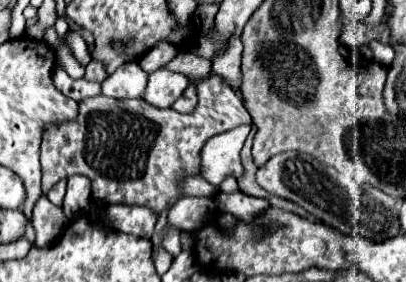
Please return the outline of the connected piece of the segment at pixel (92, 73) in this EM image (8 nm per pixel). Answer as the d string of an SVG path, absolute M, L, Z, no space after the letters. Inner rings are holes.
M91 61L91 63L85 67L85 79L89 79L89 81L99 81L99 83L105 81L107 75L105 75L105 71L103 71L101 67L103 67L101 63L97 65L95 61Z

